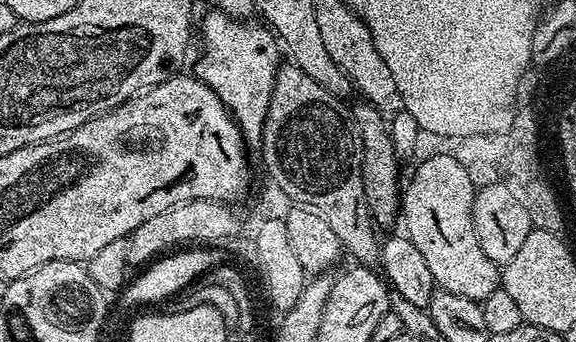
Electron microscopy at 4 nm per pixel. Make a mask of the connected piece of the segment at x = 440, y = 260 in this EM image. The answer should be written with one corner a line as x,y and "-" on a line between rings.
453,156
430,157
417,162
415,167
412,180
407,180
402,191
402,227
404,223
408,239
418,245
439,290
477,301
490,297
501,286
502,271
482,253
474,233
472,206
478,189

